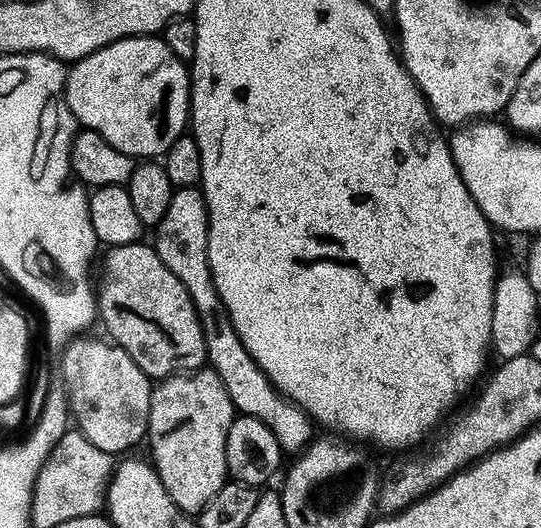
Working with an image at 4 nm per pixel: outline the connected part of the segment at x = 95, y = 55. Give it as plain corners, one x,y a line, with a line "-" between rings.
163,36
123,37
86,55
67,70
64,98
77,122
98,131
110,147
118,147
134,159
160,159
190,125
190,69
166,47

